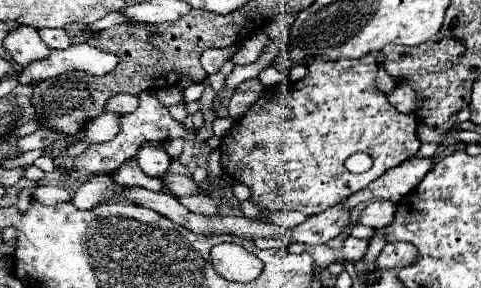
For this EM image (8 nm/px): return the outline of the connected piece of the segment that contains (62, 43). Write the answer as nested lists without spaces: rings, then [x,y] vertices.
[[[41,29],[39,31],[43,43],[51,49],[67,49],[71,47],[71,39],[65,33],[65,29]]]

